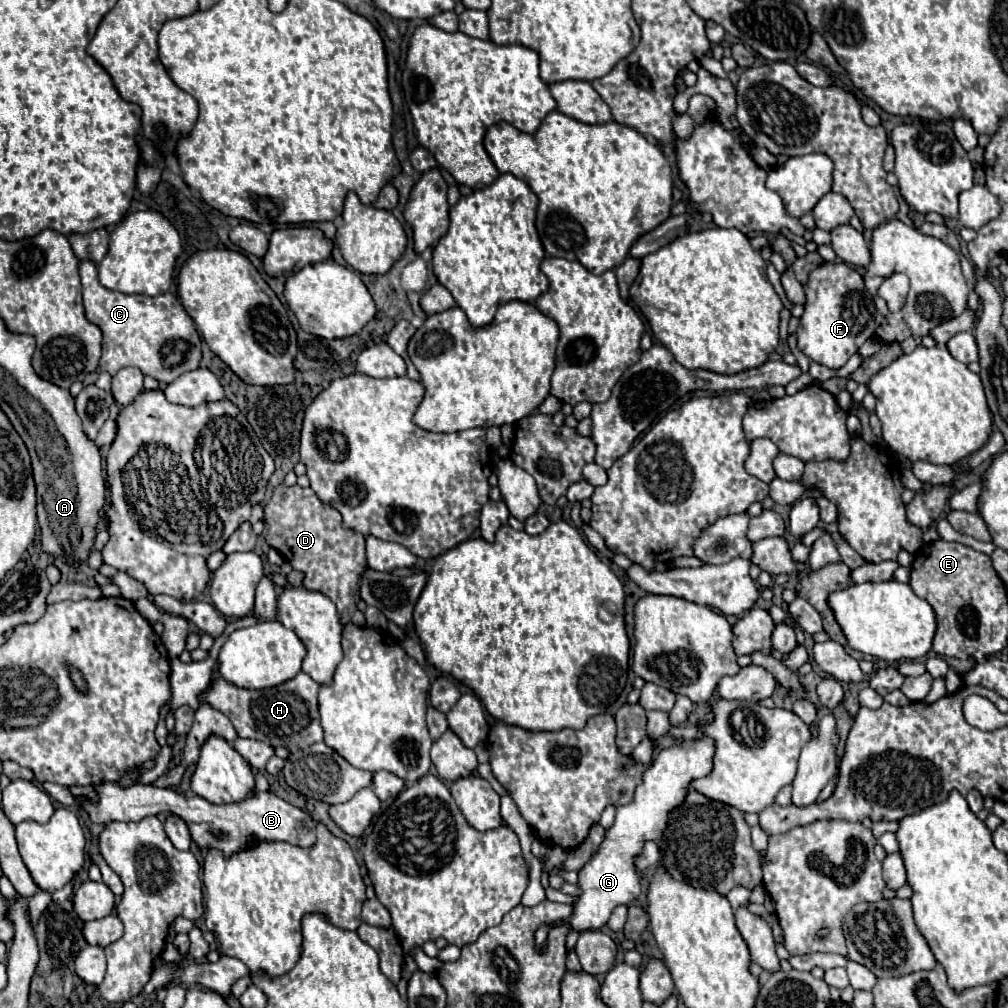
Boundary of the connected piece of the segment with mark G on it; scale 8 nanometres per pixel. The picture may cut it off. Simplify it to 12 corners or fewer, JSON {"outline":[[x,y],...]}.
{"outline":[[707,738],[659,752],[635,800],[579,872],[573,930],[599,930],[639,896],[633,858],[665,830]]}

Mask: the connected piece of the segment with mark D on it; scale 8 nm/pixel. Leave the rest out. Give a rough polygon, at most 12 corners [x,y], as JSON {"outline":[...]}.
{"outline":[[279,484],[265,542],[347,624],[365,536],[311,488]]}

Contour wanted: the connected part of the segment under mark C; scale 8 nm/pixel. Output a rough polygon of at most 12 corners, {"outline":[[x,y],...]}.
{"outline":[[81,260],[99,370],[159,382],[199,368],[201,340],[177,296],[105,288]]}

